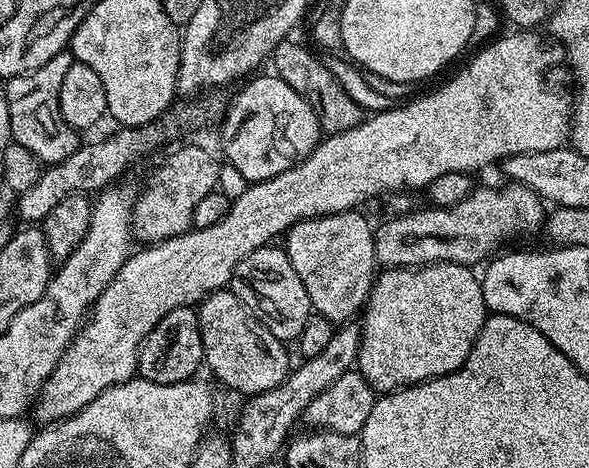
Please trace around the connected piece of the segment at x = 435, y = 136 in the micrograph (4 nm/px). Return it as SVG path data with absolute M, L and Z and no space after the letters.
M514 32L518 34L506 34L503 38L495 40L491 46L486 46L451 82L443 84L439 90L434 90L431 94L426 94L423 98L418 98L415 102L410 102L407 106L395 105L389 110L379 110L373 116L363 117L362 123L358 126L348 128L339 134L332 134L323 137L315 148L303 162L297 162L292 168L288 168L284 172L280 172L280 176L272 176L266 182L249 183L246 191L238 198L233 199L230 204L230 211L224 216L224 220L220 220L220 224L212 224L212 228L193 228L186 231L180 236L172 236L165 238L163 242L155 242L153 244L143 245L142 250L135 249L127 258L126 263L120 268L120 272L115 278L110 281L108 288L104 288L104 292L95 300L94 305L88 315L88 320L83 322L82 329L75 336L74 341L70 343L70 347L64 352L64 356L60 356L60 360L56 364L56 368L52 372L52 376L48 376L48 380L42 385L42 392L36 402L36 411L42 418L50 418L46 420L61 420L70 417L70 415L80 412L88 404L92 404L92 400L96 400L96 396L100 396L100 392L104 392L108 387L116 384L124 384L129 378L135 377L138 372L138 349L142 346L143 340L148 336L148 332L152 332L152 328L156 328L156 324L160 324L160 320L164 320L164 316L168 316L168 312L172 312L181 306L194 306L207 298L214 290L221 290L229 287L230 277L234 274L236 264L240 264L240 260L244 260L244 256L251 254L253 250L258 250L262 246L271 245L275 241L274 237L285 235L287 230L298 223L303 222L305 218L319 218L325 214L339 214L345 210L353 210L361 207L361 202L366 202L369 198L385 196L395 192L415 192L421 188L429 188L432 180L436 180L436 176L444 176L448 172L475 172L474 170L482 170L485 166L501 163L503 158L519 154L520 152L536 152L537 150L551 150L557 146L567 145L570 137L570 123L572 121L572 106L571 103L566 103L560 95L554 90L549 90L542 83L542 69L545 66L550 66L554 62L554 54L550 50L542 51L542 38L538 32Z

